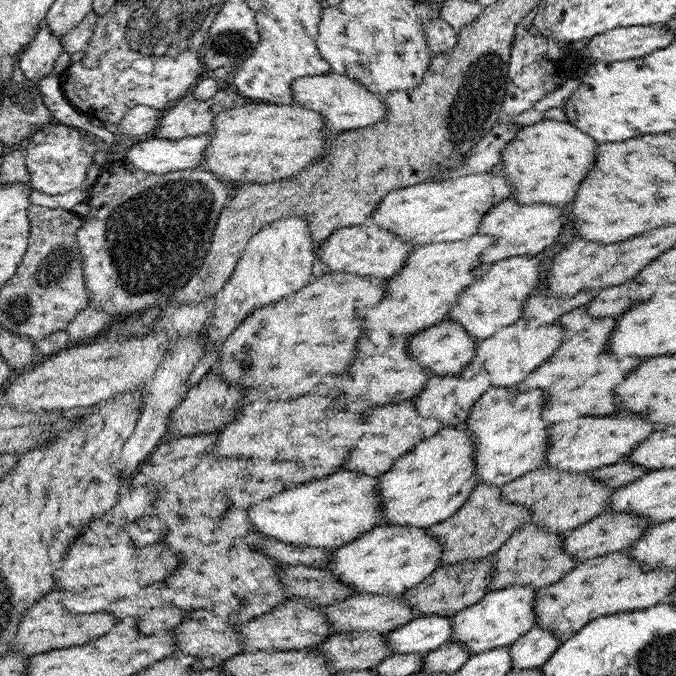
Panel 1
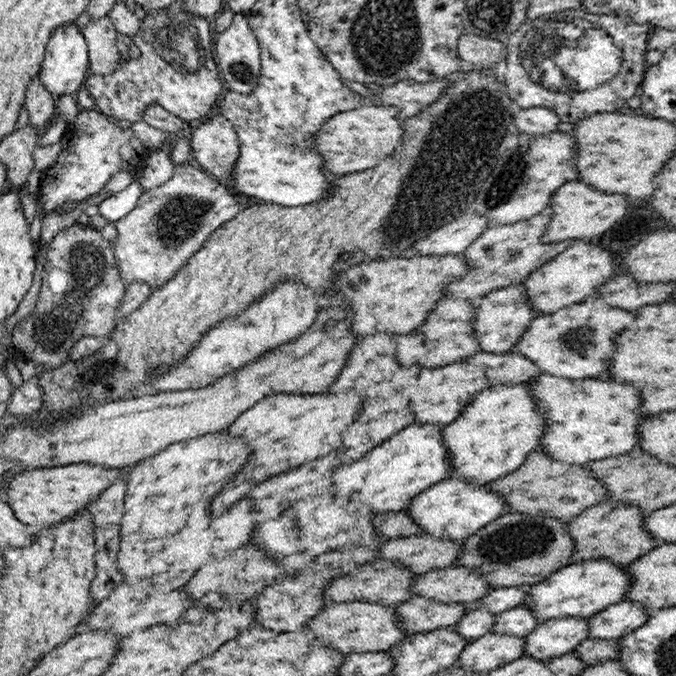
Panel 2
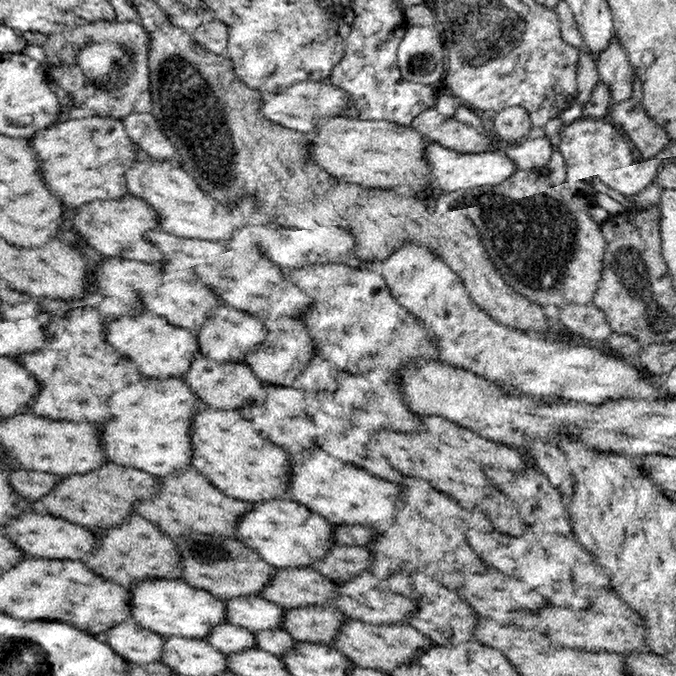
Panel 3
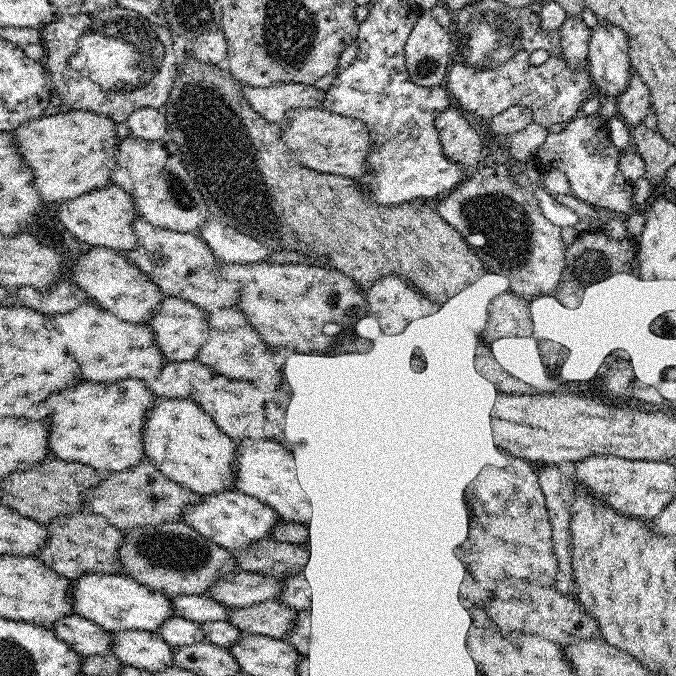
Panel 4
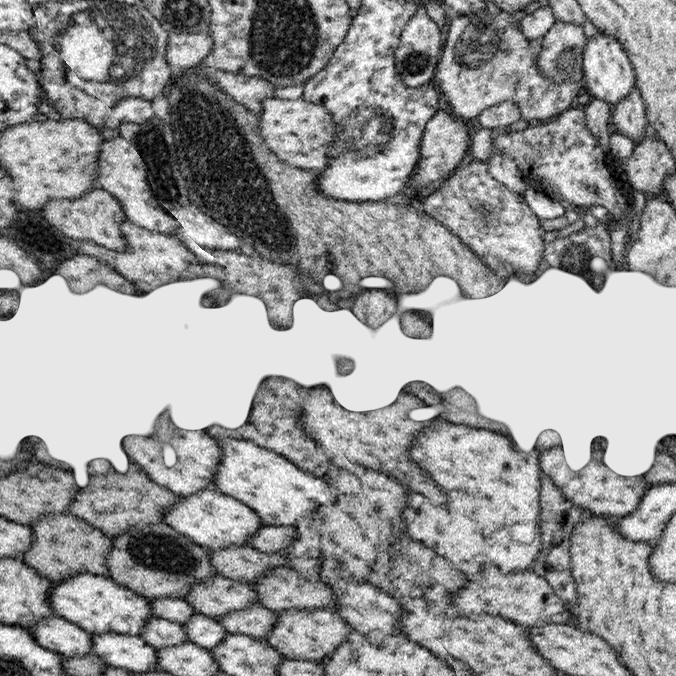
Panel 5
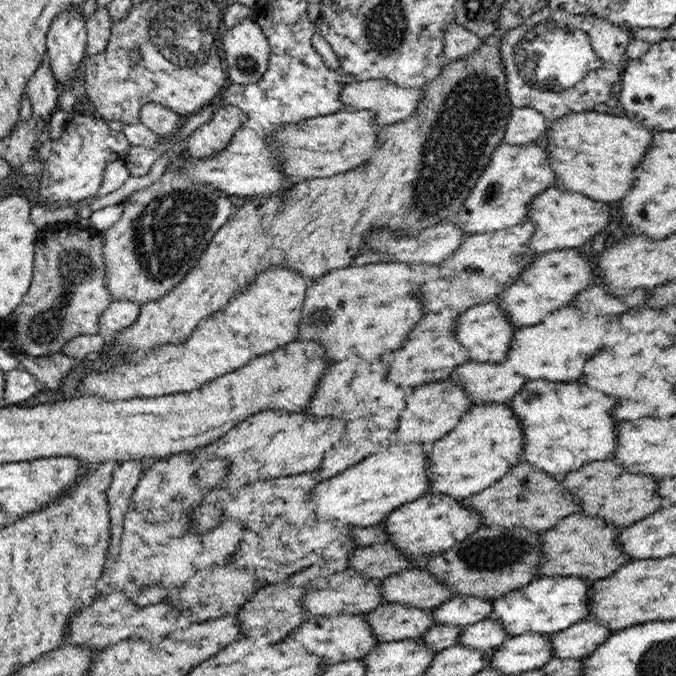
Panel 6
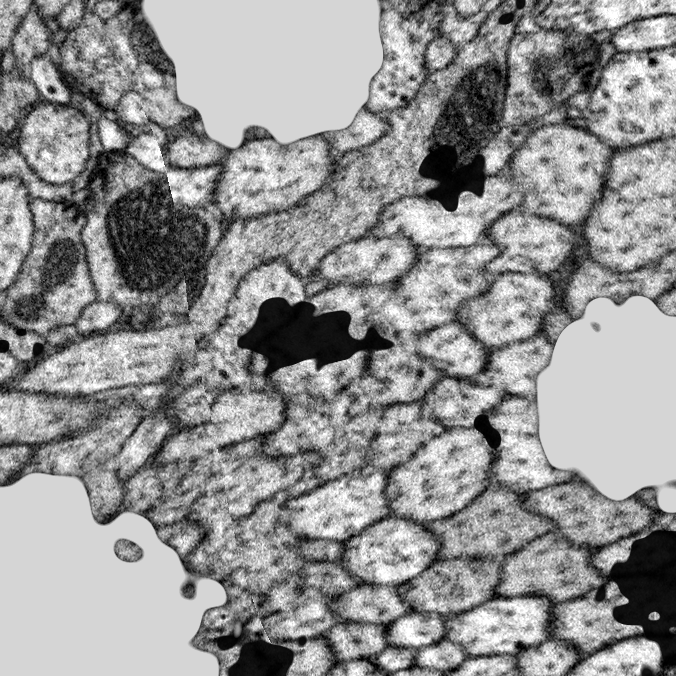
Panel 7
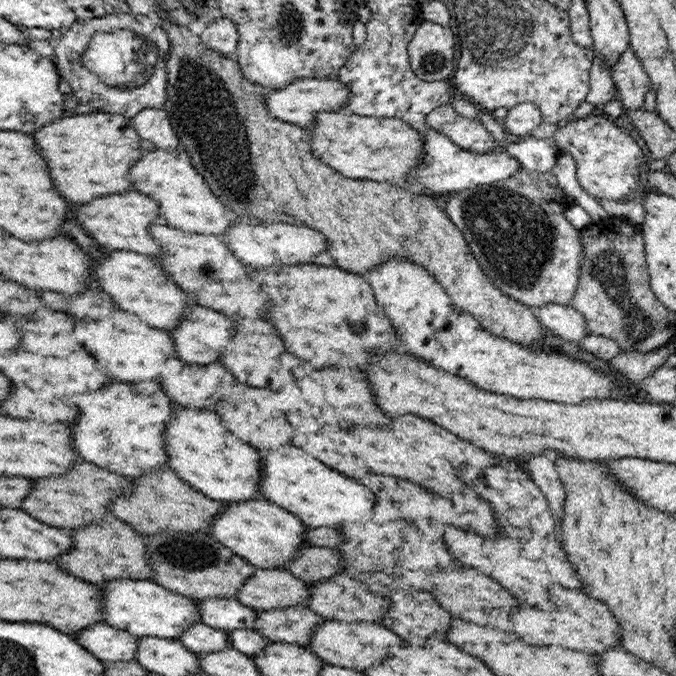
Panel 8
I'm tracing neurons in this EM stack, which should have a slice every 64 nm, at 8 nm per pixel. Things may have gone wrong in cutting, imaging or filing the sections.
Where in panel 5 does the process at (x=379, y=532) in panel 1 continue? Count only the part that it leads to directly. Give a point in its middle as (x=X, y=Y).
(x=213, y=519)

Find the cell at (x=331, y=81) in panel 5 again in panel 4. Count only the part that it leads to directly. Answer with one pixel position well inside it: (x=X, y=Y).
(x=408, y=164)

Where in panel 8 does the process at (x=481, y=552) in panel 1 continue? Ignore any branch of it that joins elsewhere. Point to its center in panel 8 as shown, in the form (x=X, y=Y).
(x=161, y=503)

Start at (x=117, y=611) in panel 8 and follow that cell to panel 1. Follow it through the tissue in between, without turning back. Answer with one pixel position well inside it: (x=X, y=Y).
(x=503, y=617)

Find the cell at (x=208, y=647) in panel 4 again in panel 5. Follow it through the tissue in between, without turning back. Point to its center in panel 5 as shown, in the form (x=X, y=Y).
(x=195, y=663)

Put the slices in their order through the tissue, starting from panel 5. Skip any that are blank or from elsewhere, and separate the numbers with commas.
5, 2, 4, 6, 8, 3, 7, 1

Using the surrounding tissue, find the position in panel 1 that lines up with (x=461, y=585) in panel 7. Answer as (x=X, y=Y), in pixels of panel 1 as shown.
(x=473, y=579)

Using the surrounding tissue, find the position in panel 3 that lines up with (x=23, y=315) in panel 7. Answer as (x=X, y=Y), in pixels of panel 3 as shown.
(x=673, y=325)

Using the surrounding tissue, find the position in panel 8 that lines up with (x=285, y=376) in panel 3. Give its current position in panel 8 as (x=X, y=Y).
(x=270, y=380)

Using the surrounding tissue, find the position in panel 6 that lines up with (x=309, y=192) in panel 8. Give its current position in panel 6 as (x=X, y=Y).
(x=366, y=192)

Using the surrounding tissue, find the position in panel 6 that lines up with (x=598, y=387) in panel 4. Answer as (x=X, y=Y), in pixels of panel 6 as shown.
(x=77, y=387)

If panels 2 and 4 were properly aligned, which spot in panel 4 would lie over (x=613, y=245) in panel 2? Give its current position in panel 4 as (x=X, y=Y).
(x=61, y=249)

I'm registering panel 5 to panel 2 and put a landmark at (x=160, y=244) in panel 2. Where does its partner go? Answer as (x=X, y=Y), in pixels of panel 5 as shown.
(x=508, y=242)

